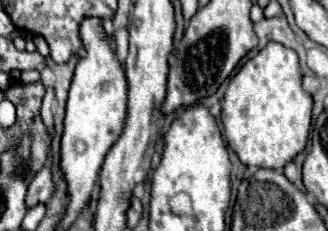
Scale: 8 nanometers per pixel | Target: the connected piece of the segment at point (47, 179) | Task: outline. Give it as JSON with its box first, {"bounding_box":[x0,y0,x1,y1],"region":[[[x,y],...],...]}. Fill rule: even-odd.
{"bounding_box":[25,164,53,208],"region":[[[47,164],[41,172],[37,172],[37,176],[33,178],[33,182],[29,184],[27,196],[25,196],[25,206],[27,206],[27,208],[33,208],[33,206],[37,206],[37,204],[45,204],[51,194],[53,194],[51,164]]]}

